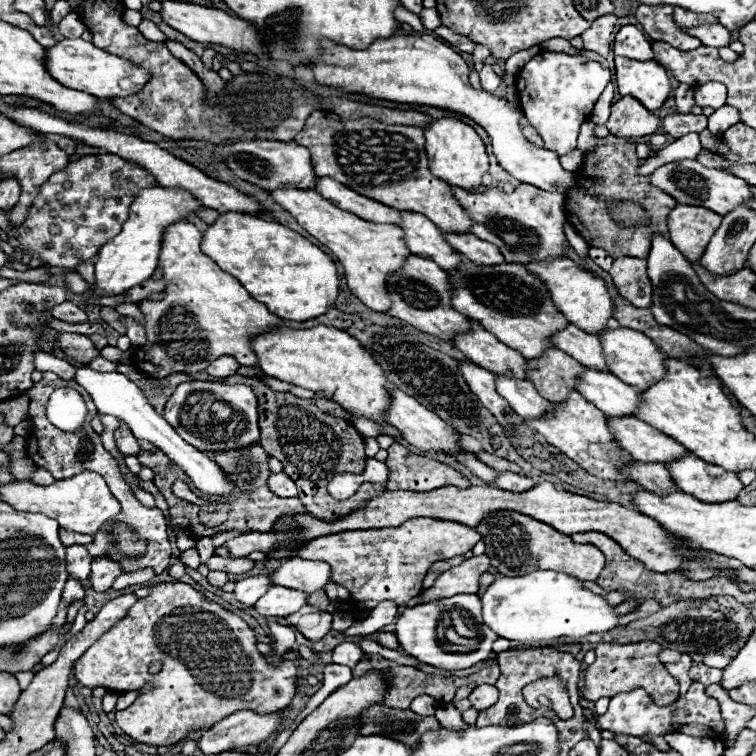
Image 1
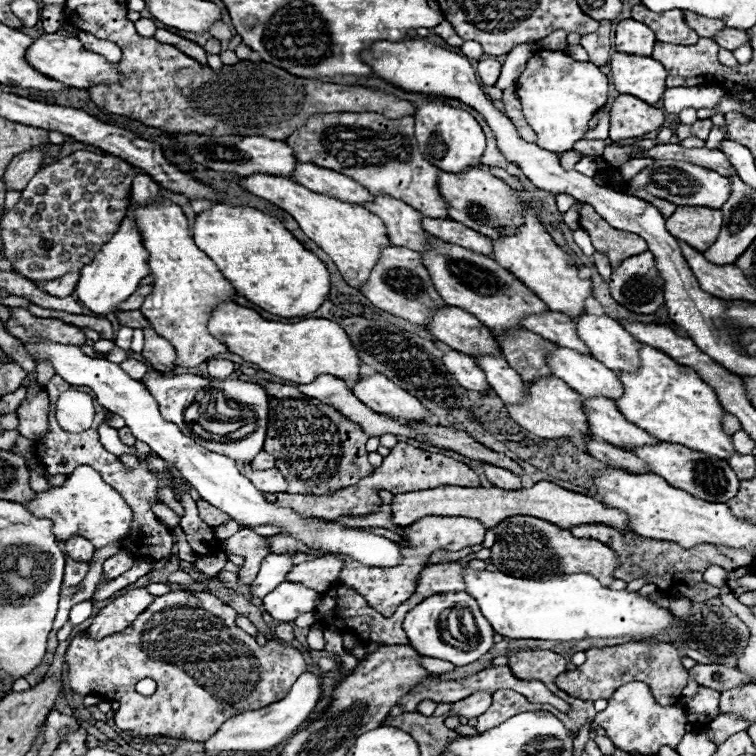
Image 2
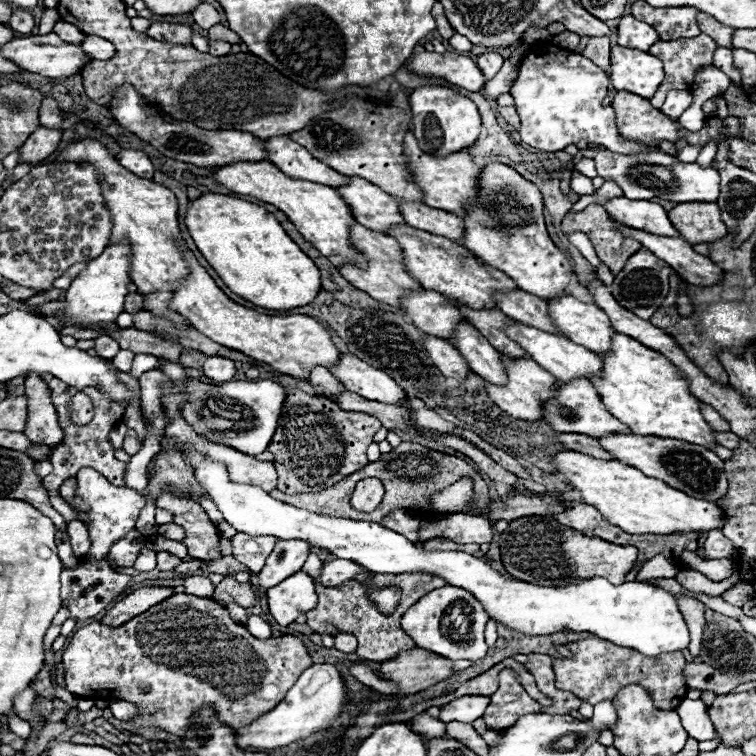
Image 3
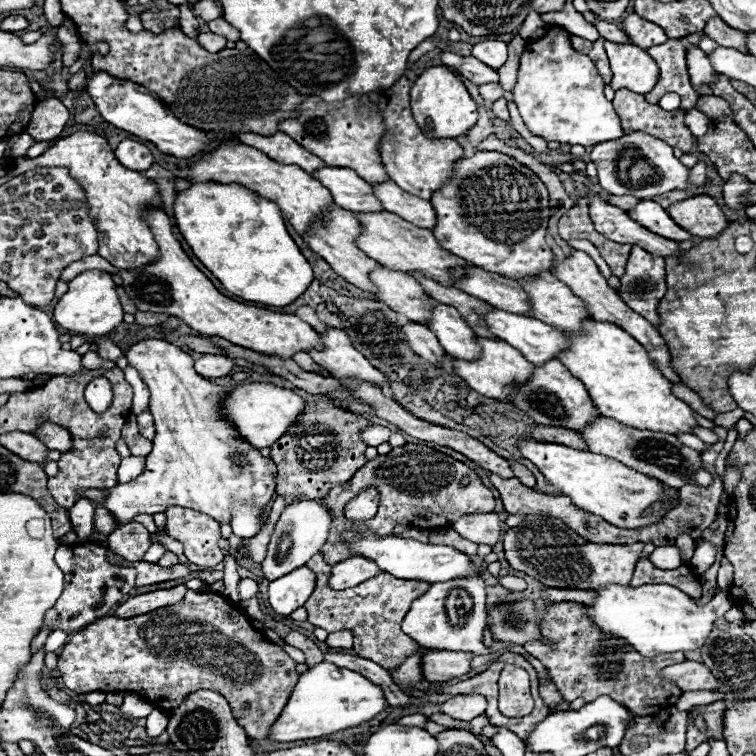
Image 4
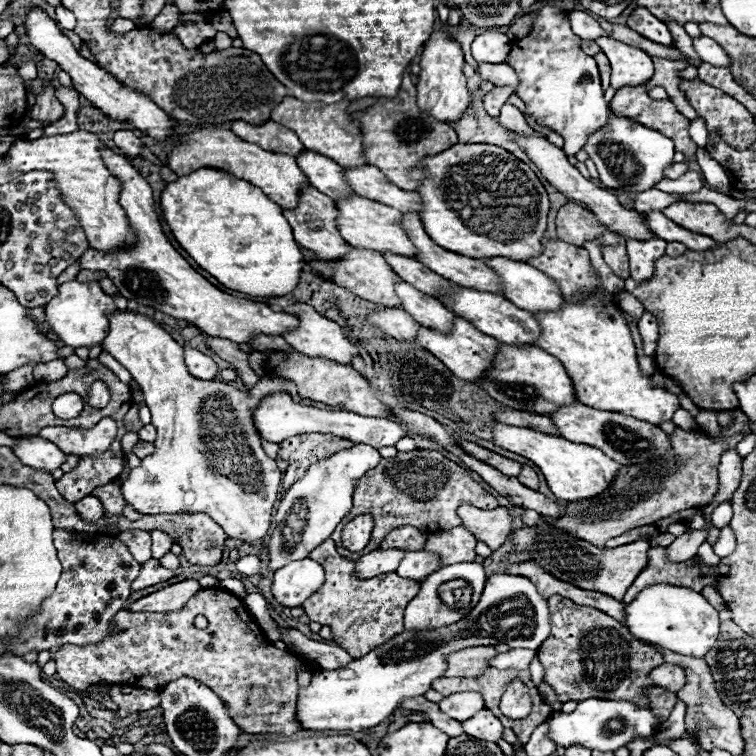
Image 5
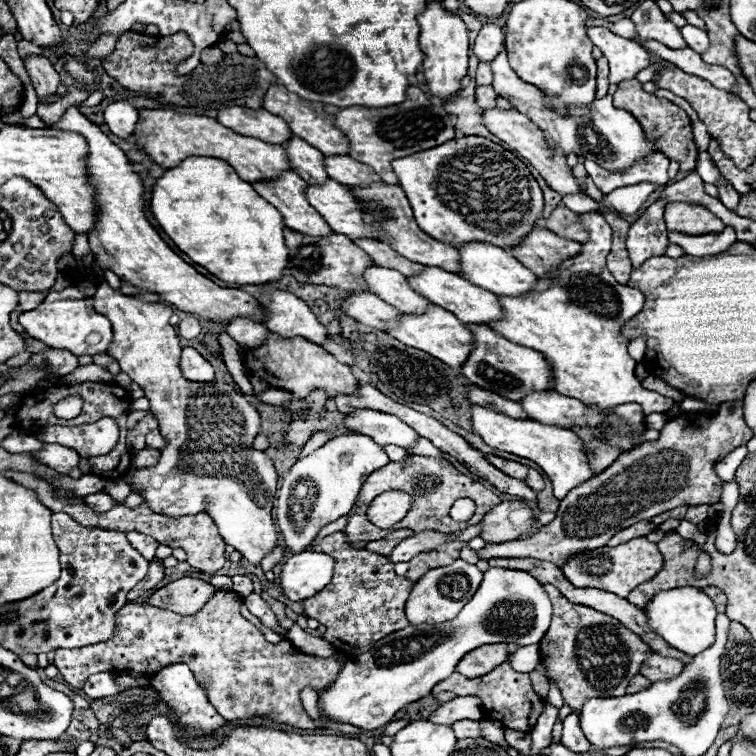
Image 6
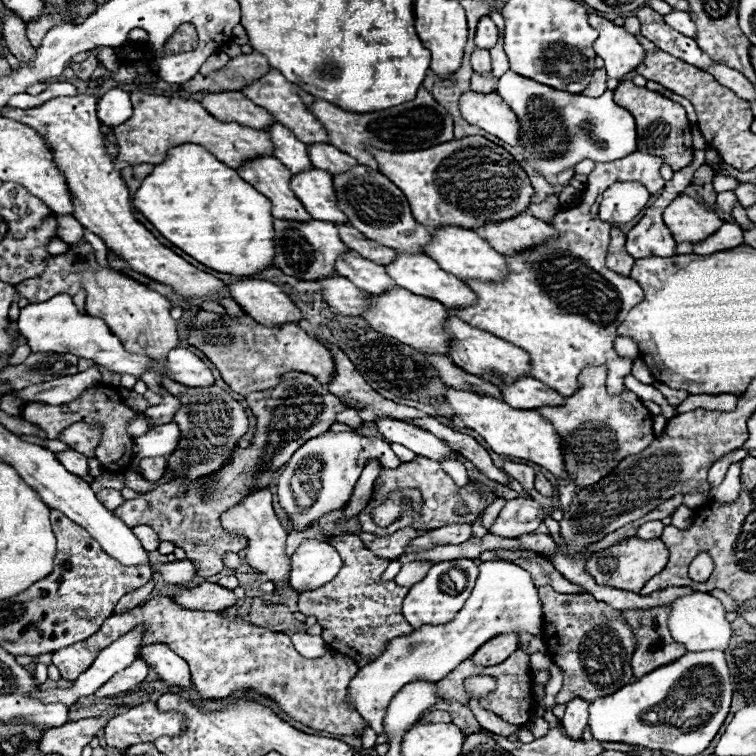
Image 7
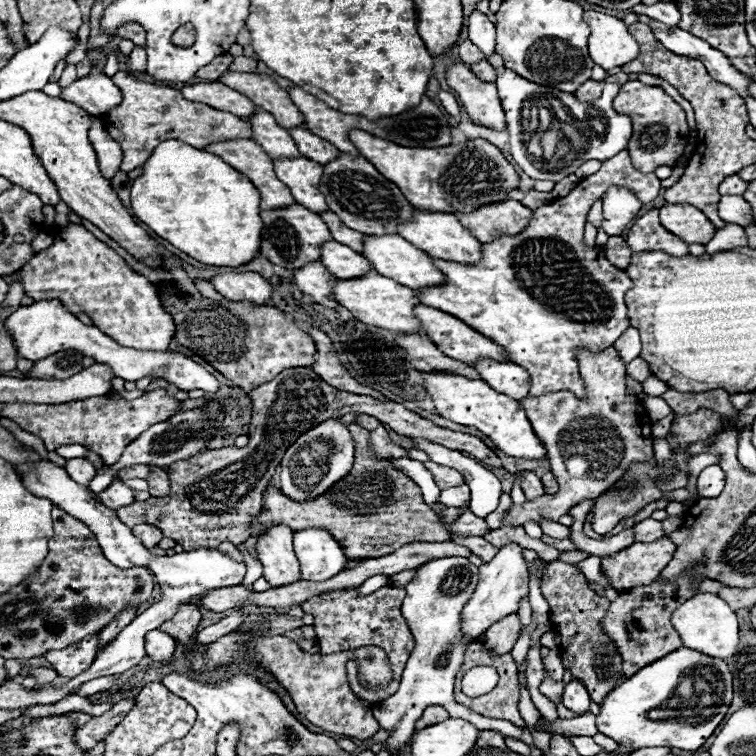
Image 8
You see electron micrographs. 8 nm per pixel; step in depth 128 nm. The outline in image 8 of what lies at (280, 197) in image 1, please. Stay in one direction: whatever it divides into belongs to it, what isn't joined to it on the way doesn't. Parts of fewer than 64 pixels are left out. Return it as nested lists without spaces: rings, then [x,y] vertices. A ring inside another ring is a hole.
[[[118,70],[112,76],[114,84],[122,90],[122,102],[112,108],[108,114],[102,116],[106,132],[120,144],[124,158],[120,164],[122,172],[130,172],[138,166],[142,166],[150,152],[164,140],[180,140],[186,144],[192,144],[196,148],[204,148],[206,144],[212,144],[214,140],[226,140],[226,136],[248,136],[252,138],[250,124],[246,124],[242,118],[214,110],[202,102],[186,100],[178,90],[170,86],[160,84],[148,84],[138,78],[134,78],[126,70]]]

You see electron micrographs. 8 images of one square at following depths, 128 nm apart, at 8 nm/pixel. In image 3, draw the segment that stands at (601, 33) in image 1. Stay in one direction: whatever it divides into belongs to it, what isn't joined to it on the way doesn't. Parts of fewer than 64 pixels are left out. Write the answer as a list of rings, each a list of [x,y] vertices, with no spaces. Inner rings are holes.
[[[590,38],[586,48],[582,50],[582,56],[590,58],[594,64],[598,64],[602,70],[610,70],[610,38]]]

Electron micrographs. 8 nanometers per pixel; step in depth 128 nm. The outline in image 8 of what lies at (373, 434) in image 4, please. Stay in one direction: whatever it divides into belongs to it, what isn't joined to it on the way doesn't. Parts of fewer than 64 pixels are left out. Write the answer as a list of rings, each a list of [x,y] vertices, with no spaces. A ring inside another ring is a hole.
[[[416,438],[416,442],[418,442],[420,450],[430,454],[432,462],[436,462],[440,466],[450,466],[450,468],[462,472],[466,484],[470,486],[470,494],[472,494],[470,510],[476,516],[486,518],[490,512],[494,512],[494,508],[498,506],[498,498],[502,494],[500,480],[486,466],[464,456],[458,450],[448,450],[448,448],[442,448],[440,444],[432,444],[428,440],[418,440],[418,438]]]

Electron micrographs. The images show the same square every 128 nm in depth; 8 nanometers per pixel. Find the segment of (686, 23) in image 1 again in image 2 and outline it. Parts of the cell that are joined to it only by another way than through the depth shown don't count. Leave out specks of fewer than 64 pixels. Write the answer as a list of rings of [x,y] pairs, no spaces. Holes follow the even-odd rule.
[[[684,12],[684,16],[686,16],[686,22],[690,24],[690,28],[694,28],[694,32],[698,32],[698,36],[704,36],[704,38],[712,38],[720,30],[726,28],[720,20],[710,20],[710,18],[698,16],[694,12]]]

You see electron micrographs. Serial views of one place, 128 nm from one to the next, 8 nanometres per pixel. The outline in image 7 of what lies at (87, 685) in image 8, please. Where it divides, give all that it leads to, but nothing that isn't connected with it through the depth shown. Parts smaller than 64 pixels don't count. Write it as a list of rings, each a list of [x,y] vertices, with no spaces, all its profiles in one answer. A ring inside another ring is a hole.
[[[138,658],[138,660],[136,660],[134,664],[130,664],[126,670],[114,674],[106,684],[102,684],[102,686],[94,692],[94,696],[96,696],[96,698],[118,696],[118,694],[134,688],[136,684],[140,684],[140,682],[146,678],[146,674],[148,674],[148,666],[146,666],[144,660]]]

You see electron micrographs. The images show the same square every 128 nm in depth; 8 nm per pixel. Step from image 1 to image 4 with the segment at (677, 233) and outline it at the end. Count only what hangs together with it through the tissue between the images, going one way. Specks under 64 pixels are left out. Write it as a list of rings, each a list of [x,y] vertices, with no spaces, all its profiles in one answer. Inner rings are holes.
[[[694,196],[676,202],[668,206],[666,212],[680,228],[686,228],[698,238],[716,238],[728,226],[728,218],[724,216],[716,200],[710,196]]]

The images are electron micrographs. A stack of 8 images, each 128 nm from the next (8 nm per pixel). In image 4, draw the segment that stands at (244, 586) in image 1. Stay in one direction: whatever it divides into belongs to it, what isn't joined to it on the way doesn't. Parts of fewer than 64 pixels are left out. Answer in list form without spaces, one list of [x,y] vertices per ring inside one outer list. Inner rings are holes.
[[[306,498],[306,500],[294,500],[292,504],[288,504],[282,510],[282,514],[274,526],[274,532],[272,532],[270,544],[268,544],[268,554],[262,560],[264,578],[276,580],[276,578],[292,572],[294,568],[300,568],[302,564],[306,564],[310,560],[310,556],[318,554],[322,550],[322,546],[326,544],[330,526],[332,526],[332,516],[320,500]]]

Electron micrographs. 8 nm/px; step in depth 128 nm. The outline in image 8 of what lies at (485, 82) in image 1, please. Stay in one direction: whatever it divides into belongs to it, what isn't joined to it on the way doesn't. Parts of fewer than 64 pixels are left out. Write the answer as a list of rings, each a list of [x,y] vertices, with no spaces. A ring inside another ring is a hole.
[[[474,10],[468,16],[468,38],[482,50],[482,54],[486,58],[490,58],[494,54],[494,46],[496,46],[496,28],[494,24],[488,20],[486,14]]]

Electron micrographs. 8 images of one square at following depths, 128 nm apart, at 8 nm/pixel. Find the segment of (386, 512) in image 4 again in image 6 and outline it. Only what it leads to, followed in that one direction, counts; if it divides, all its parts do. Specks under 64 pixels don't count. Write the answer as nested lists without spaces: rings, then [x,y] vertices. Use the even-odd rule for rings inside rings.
[[[408,454],[402,462],[390,462],[384,468],[374,470],[368,480],[364,482],[358,502],[356,502],[356,512],[350,516],[348,526],[344,528],[344,532],[350,536],[350,540],[354,540],[354,544],[358,544],[360,548],[364,548],[366,542],[370,540],[378,540],[378,538],[386,538],[392,530],[380,530],[378,526],[370,524],[366,520],[366,508],[368,504],[382,492],[386,490],[404,490],[408,494],[414,496],[414,506],[410,508],[410,512],[406,514],[406,518],[402,522],[398,522],[394,528],[412,528],[414,532],[422,532],[422,530],[438,530],[438,532],[456,532],[456,530],[464,530],[468,526],[474,526],[482,520],[482,516],[486,512],[490,512],[494,506],[498,506],[502,500],[490,492],[486,488],[486,500],[484,500],[484,490],[480,488],[480,494],[476,494],[476,488],[472,484],[474,480],[470,480],[464,474],[458,474],[454,470],[454,466],[446,460],[436,460],[436,458],[428,458],[428,456],[416,456],[416,454]],[[458,498],[470,498],[476,502],[476,510],[482,514],[474,514],[474,518],[470,518],[468,522],[454,522],[448,514],[450,508],[454,504],[454,500]]]

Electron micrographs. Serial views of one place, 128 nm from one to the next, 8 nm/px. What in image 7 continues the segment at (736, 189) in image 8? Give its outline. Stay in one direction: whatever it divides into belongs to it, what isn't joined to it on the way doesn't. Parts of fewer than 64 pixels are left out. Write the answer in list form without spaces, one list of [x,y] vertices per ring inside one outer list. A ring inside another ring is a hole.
[[[716,174],[714,176],[714,190],[720,194],[720,192],[726,192],[726,190],[736,190],[740,186],[738,180],[734,180],[732,176],[722,176],[722,174]]]

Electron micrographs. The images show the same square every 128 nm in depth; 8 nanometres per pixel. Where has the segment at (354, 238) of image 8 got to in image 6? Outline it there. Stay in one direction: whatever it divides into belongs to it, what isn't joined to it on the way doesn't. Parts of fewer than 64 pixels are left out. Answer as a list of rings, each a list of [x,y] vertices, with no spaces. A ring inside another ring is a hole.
[[[358,238],[354,240],[354,244],[358,244],[370,258],[376,266],[384,266],[384,268],[394,268],[398,272],[402,272],[404,276],[412,276],[414,272],[420,272],[422,270],[422,264],[414,264],[402,256],[398,256],[398,252],[394,252],[390,246],[378,242],[378,240],[372,240],[372,238]]]

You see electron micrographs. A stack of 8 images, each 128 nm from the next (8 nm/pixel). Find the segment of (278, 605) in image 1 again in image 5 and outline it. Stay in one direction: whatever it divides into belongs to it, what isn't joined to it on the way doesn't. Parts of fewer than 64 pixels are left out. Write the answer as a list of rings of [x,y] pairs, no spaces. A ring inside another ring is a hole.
[[[302,558],[274,572],[272,594],[282,606],[296,608],[312,594],[316,594],[322,584],[324,568],[312,558]]]

